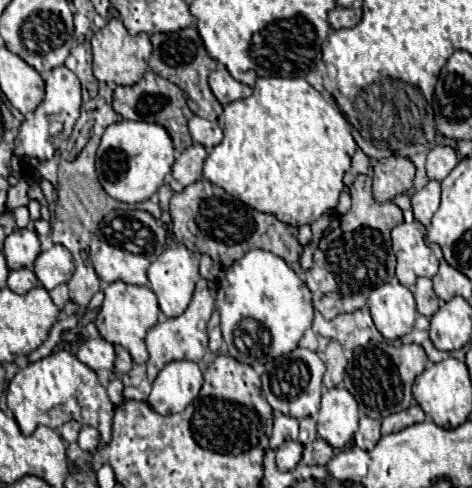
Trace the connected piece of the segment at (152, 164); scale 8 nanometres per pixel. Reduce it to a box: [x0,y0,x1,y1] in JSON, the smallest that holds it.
[96,121,174,203]

